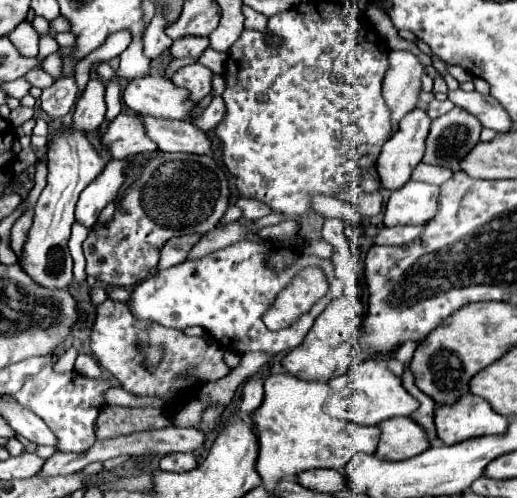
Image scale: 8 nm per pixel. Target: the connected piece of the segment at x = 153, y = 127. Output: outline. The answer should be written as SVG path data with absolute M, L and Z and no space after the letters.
M133 113L141 119L147 137L157 143L159 151L183 151L183 153L197 153L207 155L211 151L211 141L205 133L193 127L189 121L179 119L163 119L143 113Z

